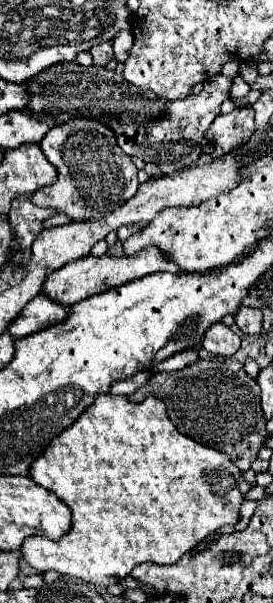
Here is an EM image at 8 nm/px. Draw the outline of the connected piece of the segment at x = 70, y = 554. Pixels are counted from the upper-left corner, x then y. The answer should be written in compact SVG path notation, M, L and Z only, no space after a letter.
M97 395L93 405L87 407L81 417L69 425L67 429L63 429L47 447L45 451L31 463L31 469L29 469L29 475L45 489L49 489L51 493L55 493L63 503L67 503L67 507L71 509L73 517L71 517L71 529L69 533L65 533L61 539L53 541L53 539L39 539L39 535L31 535L23 541L21 545L21 553L23 553L23 559L35 567L39 573L45 573L45 571L59 571L61 575L69 575L69 577L77 577L77 579L83 579L85 583L91 583L93 587L107 587L111 583L117 583L121 577L127 577L131 573L131 569L139 563L145 563L145 561L153 561L153 563L159 563L159 565L171 565L171 563L177 563L189 549L193 549L197 543L201 543L205 537L209 537L211 533L215 533L219 527L231 523L235 525L239 521L239 507L243 503L243 495L239 491L239 483L241 481L247 481L247 483L253 483L251 477L247 477L247 473L241 473L233 461L229 461L229 457L225 457L225 453L221 451L215 451L215 449L209 449L189 437L185 437L183 433L179 433L175 429L175 425L169 421L167 417L167 411L165 411L165 403L153 395L149 395L143 403L133 403L129 401L125 395Z

